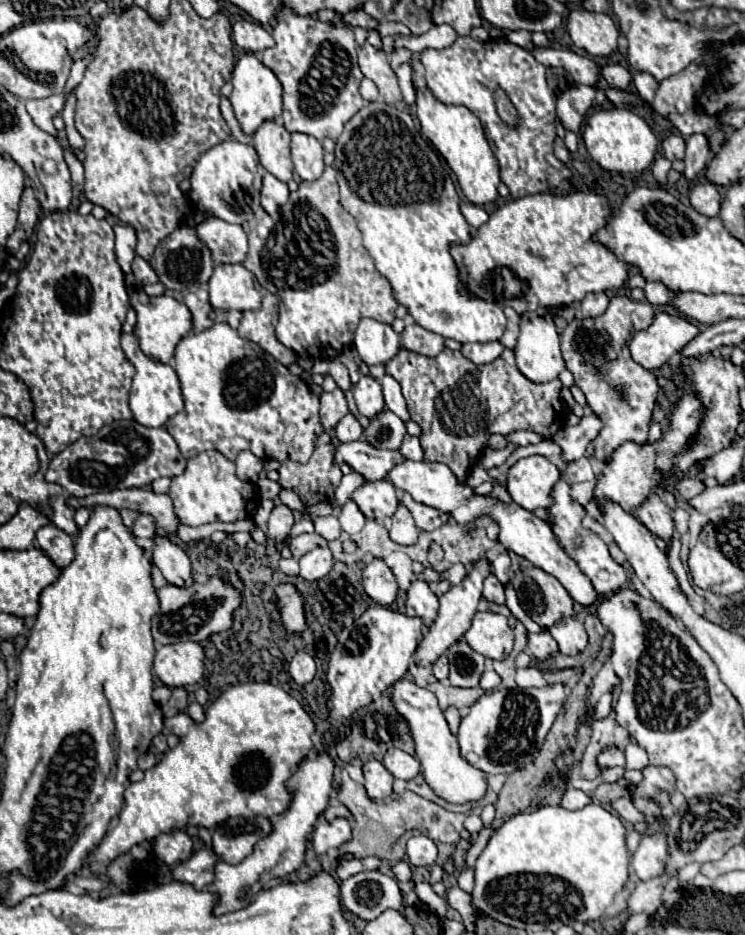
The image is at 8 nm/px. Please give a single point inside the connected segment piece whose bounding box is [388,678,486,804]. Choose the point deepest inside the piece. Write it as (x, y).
(447, 773)

